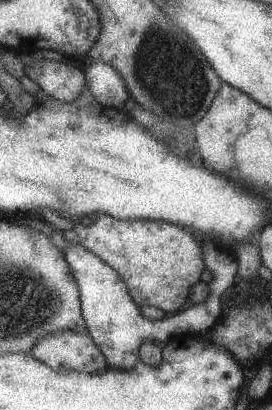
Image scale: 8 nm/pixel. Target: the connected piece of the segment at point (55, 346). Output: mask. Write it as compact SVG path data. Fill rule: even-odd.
M70 330L42 336L30 348L29 355L50 368L78 370L86 374L102 372L106 367L106 357L92 337Z

